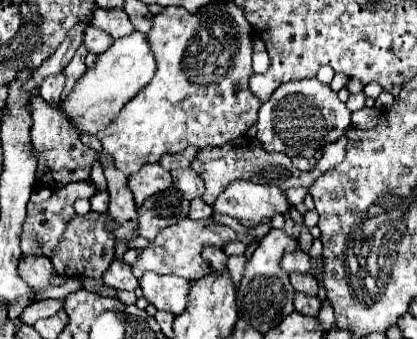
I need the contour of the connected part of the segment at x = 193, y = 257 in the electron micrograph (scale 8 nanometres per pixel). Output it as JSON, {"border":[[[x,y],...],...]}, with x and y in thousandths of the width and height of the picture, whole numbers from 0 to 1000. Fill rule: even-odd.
{"border":[[[439,643],[420,667],[405,667],[376,690],[367,714],[333,749],[333,767],[319,779],[319,808],[324,820],[338,820],[348,802],[376,802],[376,808],[420,808],[444,826],[477,826],[496,814],[501,779],[487,767],[482,743],[496,720],[535,732],[544,714],[568,708],[568,684],[554,678],[540,661],[516,655],[511,643],[487,643],[487,649],[463,649],[463,643]]]}

